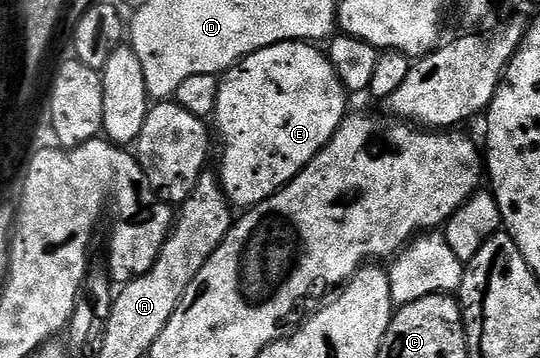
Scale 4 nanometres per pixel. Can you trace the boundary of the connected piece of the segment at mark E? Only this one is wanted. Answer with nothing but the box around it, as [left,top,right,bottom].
[212,41,348,209]

